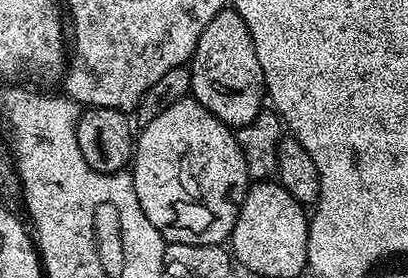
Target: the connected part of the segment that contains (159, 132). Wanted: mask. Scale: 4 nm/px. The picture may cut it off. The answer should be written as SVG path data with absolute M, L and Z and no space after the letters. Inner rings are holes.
M187 98L160 110L152 122L141 125L133 145L132 175L140 210L171 244L217 244L229 241L251 179L235 129L216 118L198 100Z

